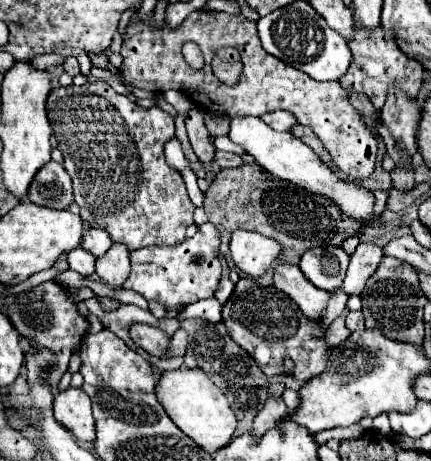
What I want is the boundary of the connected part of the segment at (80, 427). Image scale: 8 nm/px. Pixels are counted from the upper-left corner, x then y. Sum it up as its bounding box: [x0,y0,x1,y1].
[52,388,96,442]

